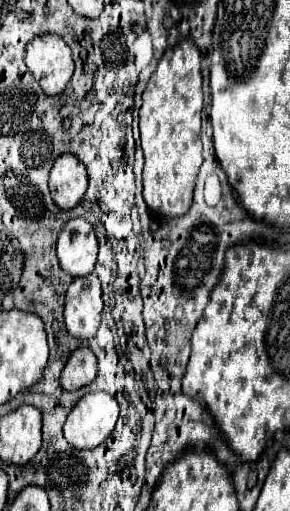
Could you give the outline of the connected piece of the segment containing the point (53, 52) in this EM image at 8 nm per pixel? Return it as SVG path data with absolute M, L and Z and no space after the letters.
M58 34L34 36L26 46L26 66L46 94L62 94L74 72L72 50Z

